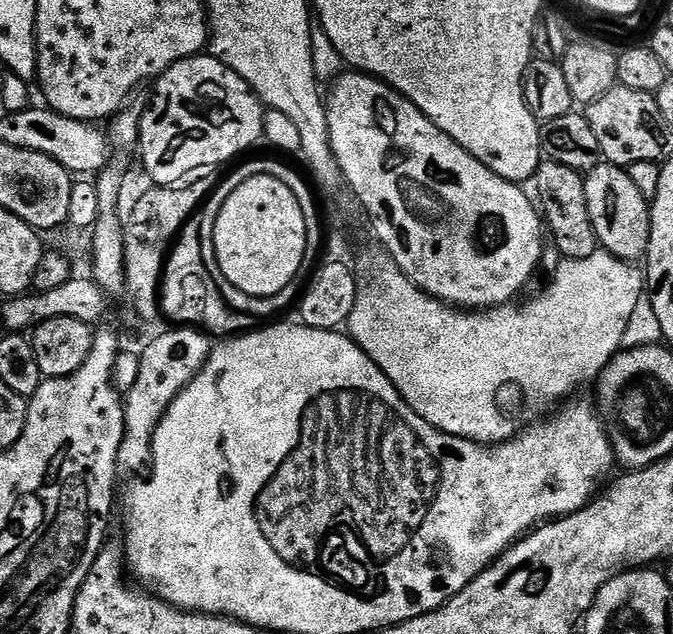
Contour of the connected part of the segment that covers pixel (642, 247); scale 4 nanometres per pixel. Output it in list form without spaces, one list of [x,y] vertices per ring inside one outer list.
[[[602,162],[587,173],[585,184],[587,210],[601,249],[619,260],[636,262],[638,258],[643,259],[649,246],[651,205],[631,182],[627,169]]]

